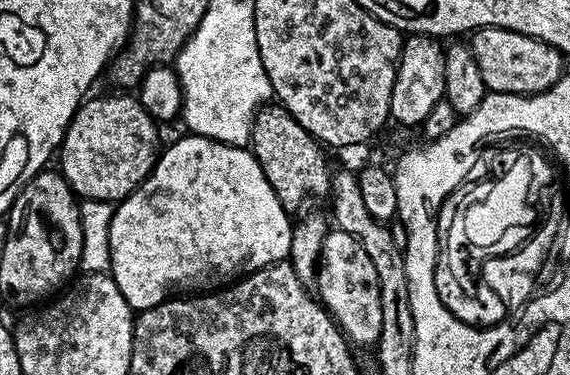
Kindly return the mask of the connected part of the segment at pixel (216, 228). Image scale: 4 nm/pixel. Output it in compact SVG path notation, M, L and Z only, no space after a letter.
M188 133L186 137L160 153L151 175L114 207L109 224L109 273L135 312L153 308L172 296L226 288L254 270L284 261L291 252L292 215L277 200L277 192L269 188L269 180L250 149L228 146L200 134Z

